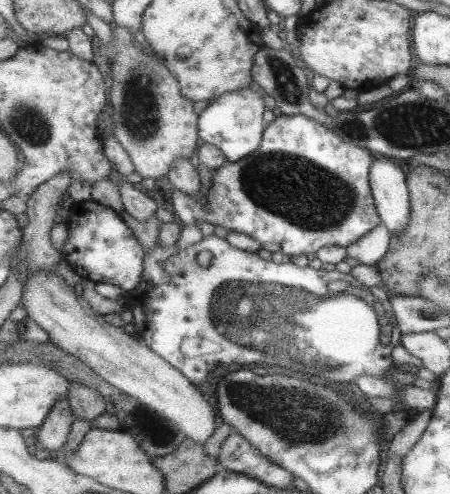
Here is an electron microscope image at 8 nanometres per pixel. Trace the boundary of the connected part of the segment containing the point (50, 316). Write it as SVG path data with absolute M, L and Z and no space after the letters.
M54 267L26 275L20 303L26 307L27 317L47 332L50 341L84 362L110 385L156 409L160 416L172 420L188 439L196 441L198 445L204 446L212 437L217 428L214 420L216 411L198 391L196 383L192 384L192 380L140 339L134 339L121 327L112 326L94 313L80 289L70 287Z

